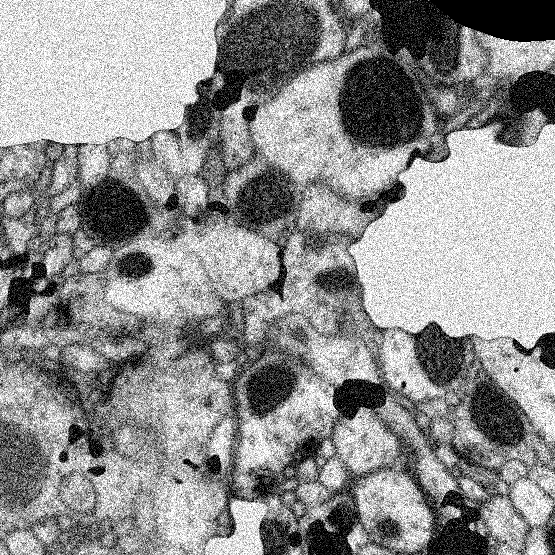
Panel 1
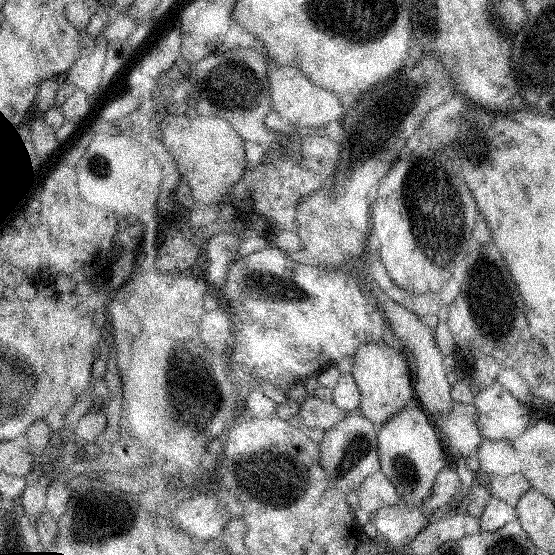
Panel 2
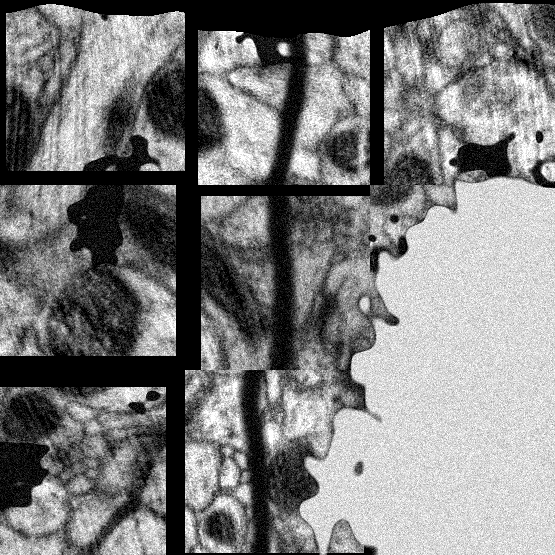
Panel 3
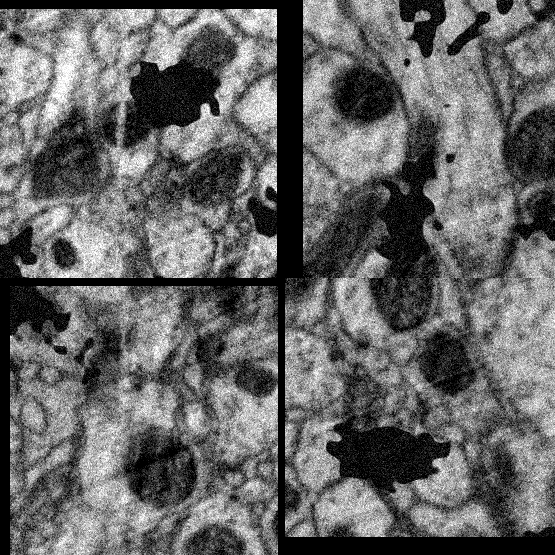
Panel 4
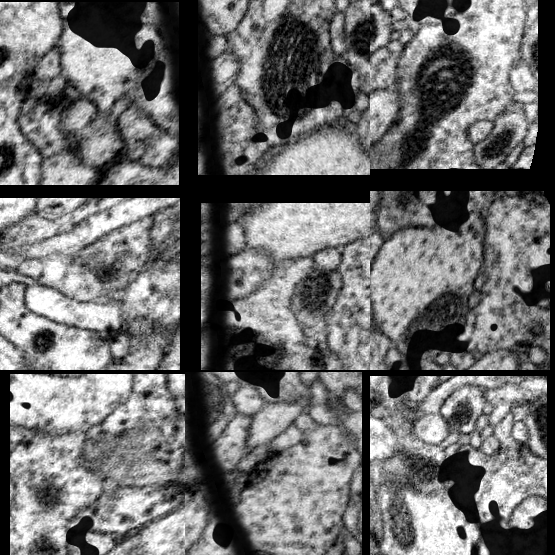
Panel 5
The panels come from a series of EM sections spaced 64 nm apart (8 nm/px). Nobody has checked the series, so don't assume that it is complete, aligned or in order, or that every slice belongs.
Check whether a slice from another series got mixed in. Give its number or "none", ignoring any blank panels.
5

